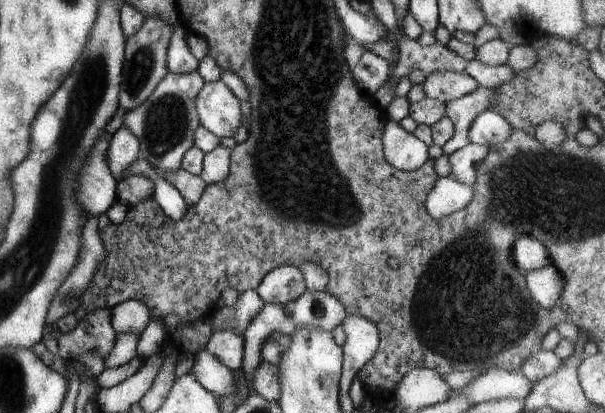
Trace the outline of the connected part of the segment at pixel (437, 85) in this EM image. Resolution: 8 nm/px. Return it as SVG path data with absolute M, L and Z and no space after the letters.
M439 71L426 75L421 83L424 96L446 103L468 92L478 86L474 79L463 73L453 71Z

